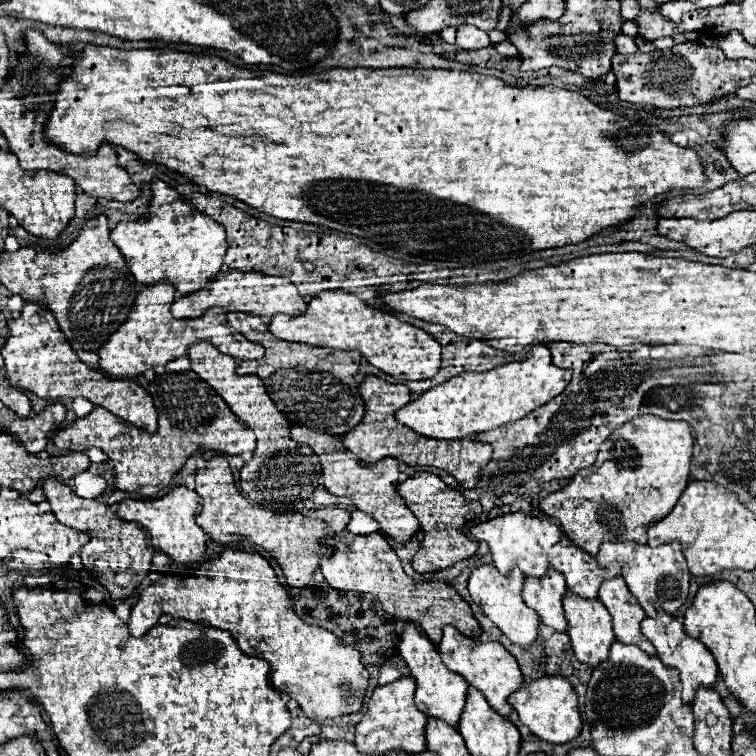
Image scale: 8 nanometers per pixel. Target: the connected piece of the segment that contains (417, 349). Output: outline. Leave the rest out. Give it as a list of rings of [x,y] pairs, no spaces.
[[[344,290],[320,292],[310,300],[308,310],[304,314],[276,314],[268,328],[276,338],[288,342],[358,350],[364,358],[368,358],[370,364],[400,380],[432,378],[440,370],[440,344],[430,334],[426,334],[422,328],[406,324],[388,310],[358,302],[358,296],[348,294]]]

